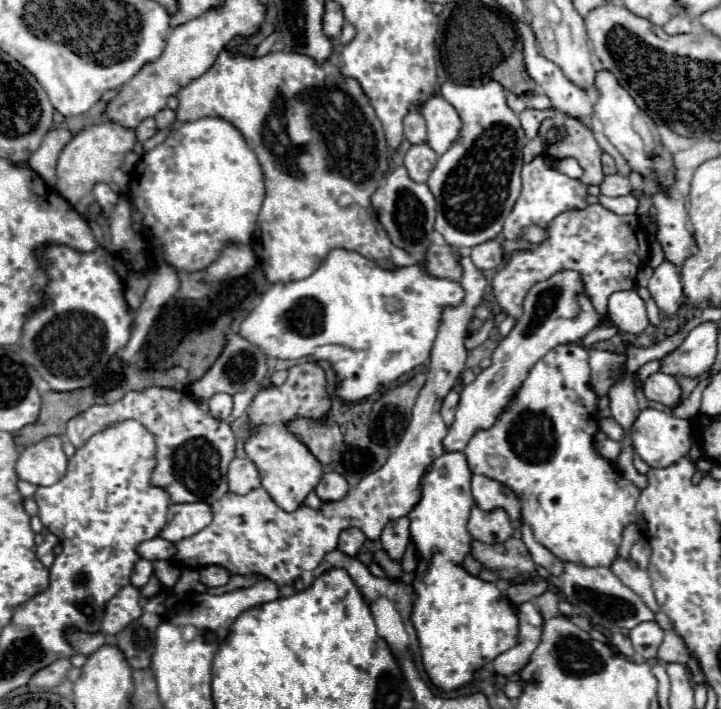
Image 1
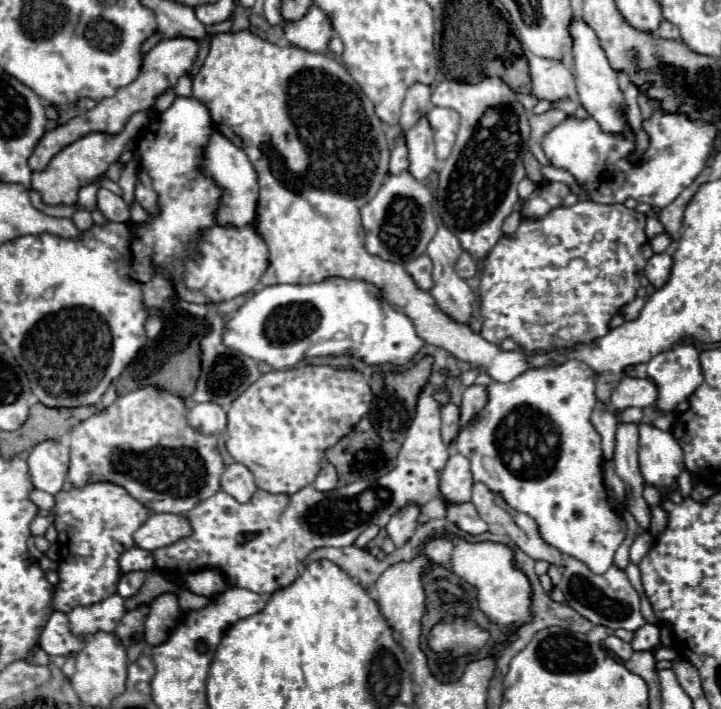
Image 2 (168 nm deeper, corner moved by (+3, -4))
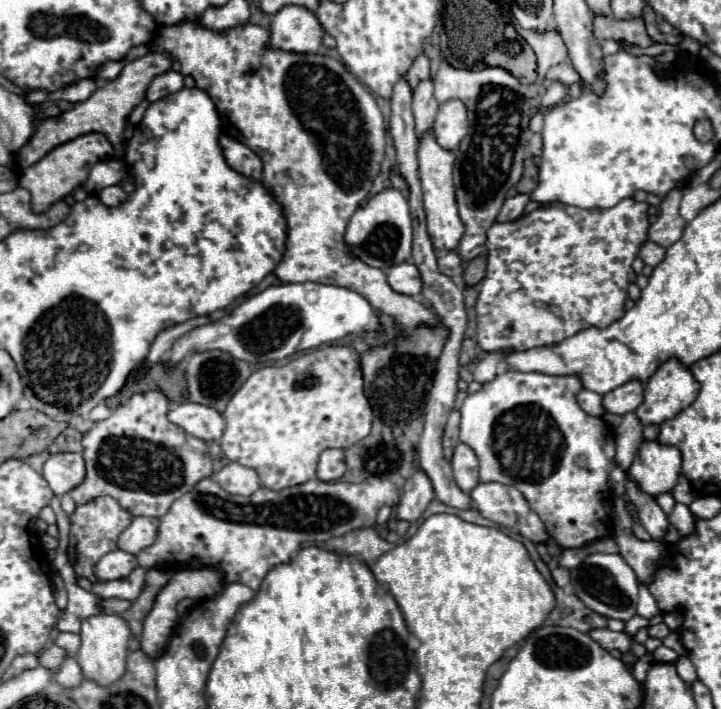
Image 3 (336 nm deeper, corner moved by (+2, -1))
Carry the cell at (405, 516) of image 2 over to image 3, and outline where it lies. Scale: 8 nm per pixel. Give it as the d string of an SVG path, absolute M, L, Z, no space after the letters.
M417 470L405 482L401 502L397 506L397 518L403 518L407 522L419 520L433 498L435 494L433 494L433 484L429 482L429 476L423 470Z

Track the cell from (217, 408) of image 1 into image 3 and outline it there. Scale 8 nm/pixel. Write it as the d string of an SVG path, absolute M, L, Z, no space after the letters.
M183 402L169 410L169 420L177 426L181 426L187 434L201 438L205 442L219 440L225 428L223 416L213 410L211 406Z

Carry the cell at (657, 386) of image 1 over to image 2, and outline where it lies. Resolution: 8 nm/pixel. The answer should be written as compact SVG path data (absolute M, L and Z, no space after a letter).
M624 377L612 393L612 407L618 411L626 407L648 407L656 403L656 397L658 389L652 385L652 381Z

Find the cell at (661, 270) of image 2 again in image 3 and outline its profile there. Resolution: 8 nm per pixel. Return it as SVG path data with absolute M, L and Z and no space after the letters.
M647 240L639 248L639 258L649 266L657 266L661 262L661 258L665 258L665 248L651 242L651 240Z

